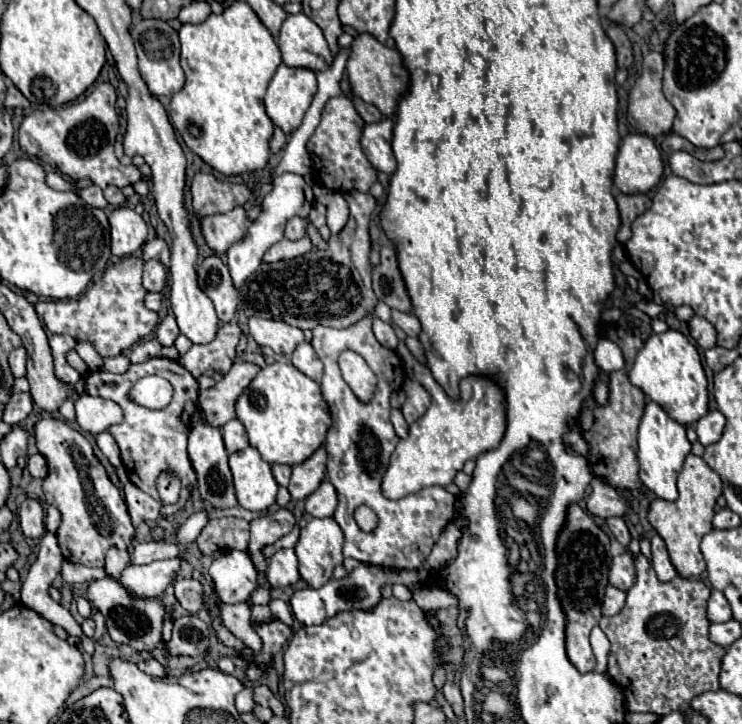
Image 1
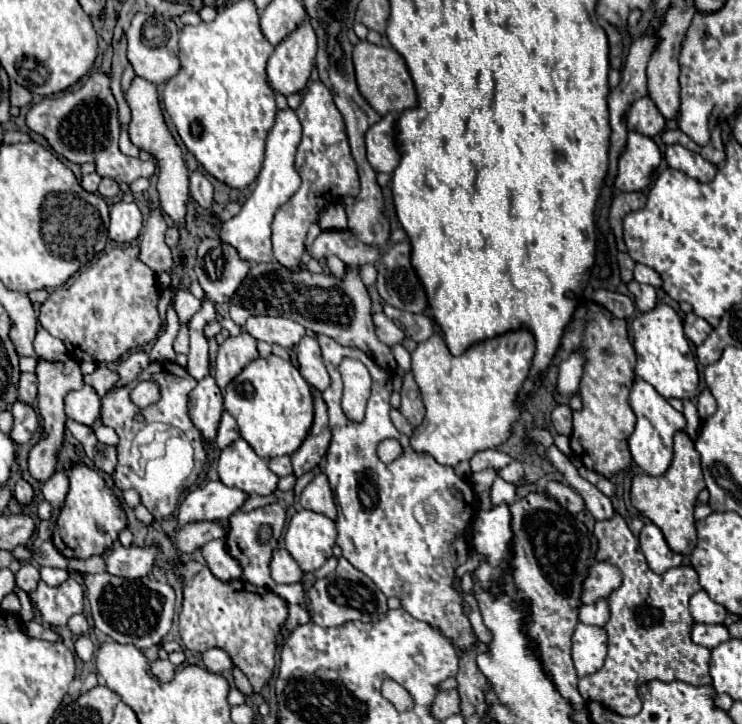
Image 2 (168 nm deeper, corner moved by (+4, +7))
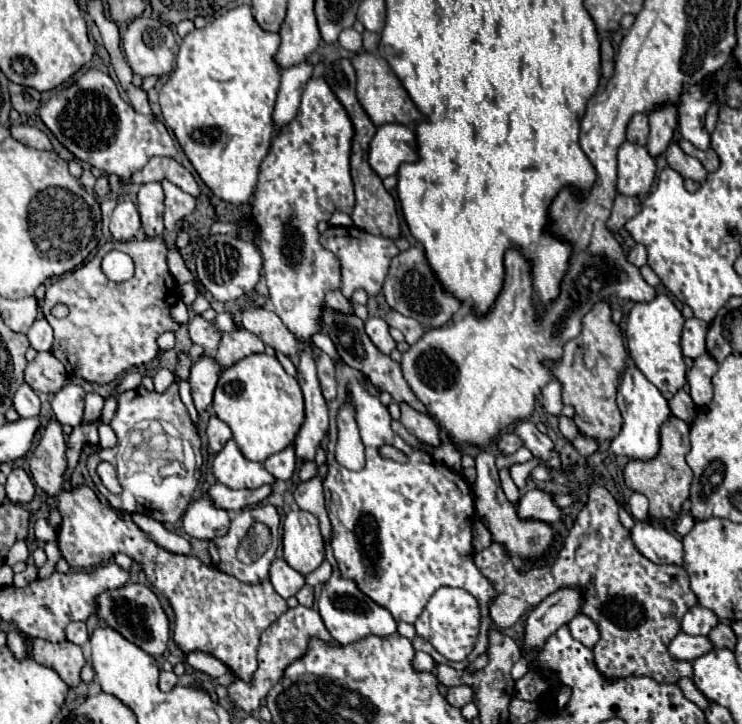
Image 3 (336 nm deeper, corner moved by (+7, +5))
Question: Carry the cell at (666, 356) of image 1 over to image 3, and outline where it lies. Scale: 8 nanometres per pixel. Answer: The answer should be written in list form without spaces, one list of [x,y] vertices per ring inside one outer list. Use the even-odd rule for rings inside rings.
[[[657,294],[651,302],[639,302],[631,308],[625,338],[629,354],[645,378],[655,384],[661,392],[677,392],[685,384],[685,362],[681,354],[681,330],[683,316],[675,308],[673,300],[667,294]]]

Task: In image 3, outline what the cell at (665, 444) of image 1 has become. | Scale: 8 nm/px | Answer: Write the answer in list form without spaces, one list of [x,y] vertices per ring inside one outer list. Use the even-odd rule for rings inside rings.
[[[629,366],[625,368],[623,378],[621,378],[621,386],[617,392],[617,404],[623,416],[623,428],[609,444],[609,452],[621,454],[627,458],[639,458],[639,460],[653,458],[659,452],[659,428],[671,416],[667,400],[657,390],[657,386],[653,386],[643,376],[643,372],[637,366]]]

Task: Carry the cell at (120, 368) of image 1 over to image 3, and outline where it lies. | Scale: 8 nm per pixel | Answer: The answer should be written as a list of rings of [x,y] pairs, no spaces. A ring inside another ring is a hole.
[[[89,392],[85,398],[85,414],[83,414],[83,426],[85,424],[93,424],[101,418],[101,410],[103,410],[103,398],[97,392]]]

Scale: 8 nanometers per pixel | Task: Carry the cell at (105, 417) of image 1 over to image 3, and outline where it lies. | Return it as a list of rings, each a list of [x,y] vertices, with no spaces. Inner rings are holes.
[[[65,384],[55,394],[51,408],[59,424],[69,424],[73,428],[79,426],[83,418],[83,408],[85,408],[85,390],[77,384]]]

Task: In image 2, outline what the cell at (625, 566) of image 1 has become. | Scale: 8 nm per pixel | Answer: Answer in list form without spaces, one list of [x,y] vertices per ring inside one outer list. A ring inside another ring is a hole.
[[[596,562],[584,582],[582,602],[588,604],[598,598],[606,598],[612,590],[616,590],[616,586],[620,586],[620,570],[616,570],[610,562]]]

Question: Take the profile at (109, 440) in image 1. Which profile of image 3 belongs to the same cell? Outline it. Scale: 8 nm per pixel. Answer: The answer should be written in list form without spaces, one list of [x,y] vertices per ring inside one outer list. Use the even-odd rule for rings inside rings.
[[[99,424],[99,446],[101,448],[113,448],[117,444],[117,436],[115,432],[111,430],[109,424]]]

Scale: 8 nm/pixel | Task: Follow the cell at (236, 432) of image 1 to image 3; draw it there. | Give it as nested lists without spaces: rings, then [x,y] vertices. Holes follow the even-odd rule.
[[[211,416],[209,422],[207,422],[207,438],[209,438],[211,450],[213,452],[219,452],[225,446],[225,442],[231,438],[231,430],[217,416]]]

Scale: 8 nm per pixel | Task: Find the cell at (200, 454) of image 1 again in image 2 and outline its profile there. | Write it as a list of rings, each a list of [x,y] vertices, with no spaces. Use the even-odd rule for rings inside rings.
[[[206,376],[204,380],[200,380],[198,386],[192,390],[188,410],[190,410],[190,418],[194,426],[202,434],[202,440],[206,444],[214,442],[220,416],[224,410],[224,402],[222,402],[222,392],[216,386],[212,376]]]

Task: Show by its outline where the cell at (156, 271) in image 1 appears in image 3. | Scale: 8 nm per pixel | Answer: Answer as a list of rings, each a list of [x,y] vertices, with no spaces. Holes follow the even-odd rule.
[[[159,182],[143,184],[137,192],[137,208],[141,214],[143,230],[149,238],[163,234],[163,188]]]

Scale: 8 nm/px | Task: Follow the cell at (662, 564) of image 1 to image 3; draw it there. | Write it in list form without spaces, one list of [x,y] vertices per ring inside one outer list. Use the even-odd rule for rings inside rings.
[[[649,520],[635,522],[631,538],[637,550],[655,564],[683,564],[681,540],[661,526],[653,526]]]

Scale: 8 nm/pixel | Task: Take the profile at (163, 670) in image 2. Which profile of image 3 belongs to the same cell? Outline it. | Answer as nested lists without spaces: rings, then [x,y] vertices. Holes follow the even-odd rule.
[[[161,672],[161,676],[159,676],[159,688],[163,690],[163,692],[169,692],[175,684],[177,684],[177,674],[175,672]]]

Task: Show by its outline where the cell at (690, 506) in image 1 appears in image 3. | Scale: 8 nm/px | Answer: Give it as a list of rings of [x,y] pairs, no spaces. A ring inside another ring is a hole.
[[[669,416],[667,422],[661,426],[661,440],[659,440],[659,452],[655,458],[643,462],[643,460],[629,460],[629,464],[623,470],[625,482],[633,492],[641,492],[649,500],[649,512],[651,520],[657,524],[659,518],[677,518],[681,512],[681,504],[689,498],[689,484],[693,478],[691,468],[685,462],[685,456],[689,452],[689,426]]]

